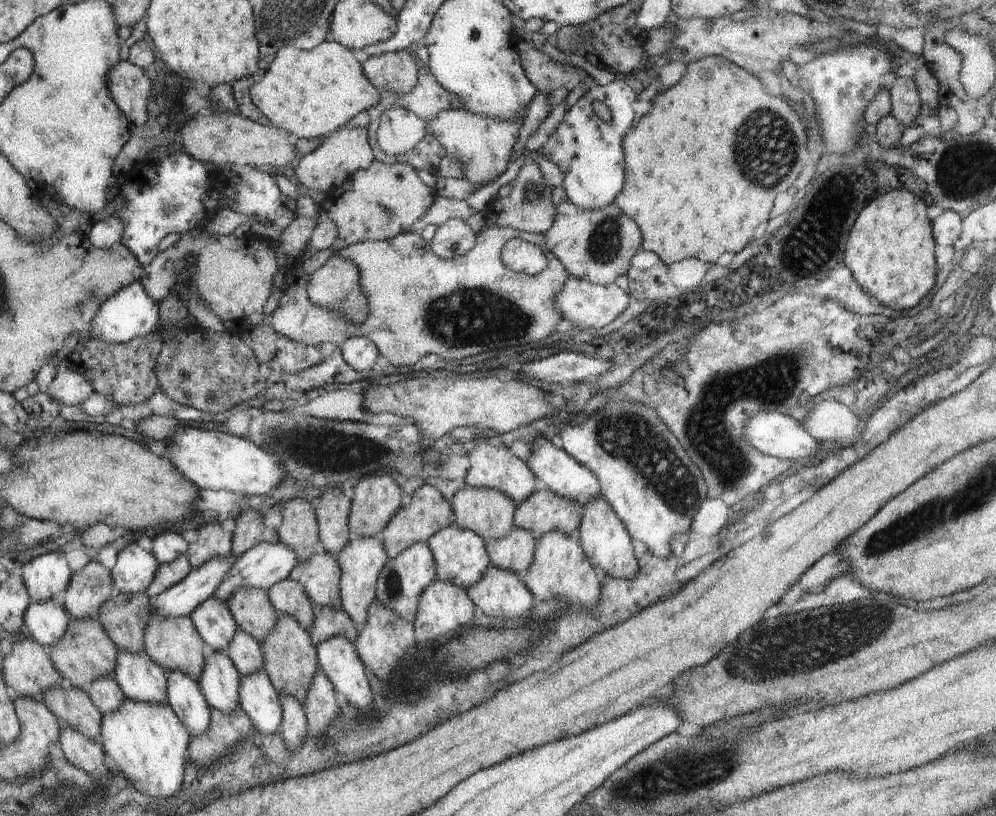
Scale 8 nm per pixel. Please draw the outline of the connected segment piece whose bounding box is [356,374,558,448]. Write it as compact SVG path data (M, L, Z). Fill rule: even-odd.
M472 374L454 378L413 377L389 385L371 383L365 387L362 384L356 387L356 391L364 396L362 408L366 413L394 414L414 423L420 430L424 448L457 427L482 426L499 435L558 412L558 408L548 404L540 386L532 386L529 380L521 378L503 381L498 377Z

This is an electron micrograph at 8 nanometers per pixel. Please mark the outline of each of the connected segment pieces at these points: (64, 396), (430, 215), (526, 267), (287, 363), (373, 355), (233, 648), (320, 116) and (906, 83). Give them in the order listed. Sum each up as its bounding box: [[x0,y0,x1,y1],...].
[[47,363,95,406],[410,196,474,233],[501,238,547,276],[275,339,325,374],[338,337,381,372],[226,628,264,676],[250,41,380,138],[889,77,922,127]]

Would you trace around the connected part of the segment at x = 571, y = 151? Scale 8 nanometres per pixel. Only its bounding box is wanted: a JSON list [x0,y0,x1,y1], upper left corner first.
[539,77,637,209]

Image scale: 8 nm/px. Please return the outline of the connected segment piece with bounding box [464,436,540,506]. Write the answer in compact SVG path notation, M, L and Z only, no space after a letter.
M476 438L474 440L474 448L466 454L468 458L468 472L464 478L468 486L476 486L482 488L494 488L504 492L506 496L510 496L510 500L514 500L515 506L522 504L522 500L526 500L532 492L536 492L539 488L539 481L537 476L528 468L520 458L516 457L514 453L507 448L503 443L496 439Z

